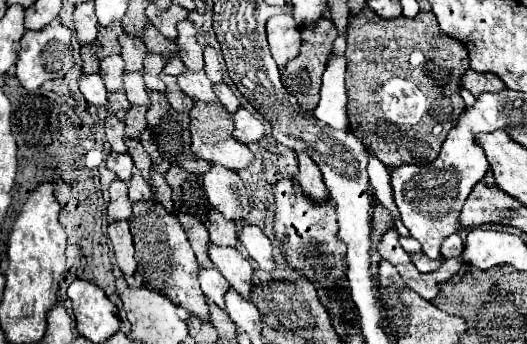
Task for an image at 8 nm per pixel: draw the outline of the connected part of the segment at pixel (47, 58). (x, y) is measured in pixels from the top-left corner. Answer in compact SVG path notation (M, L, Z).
M60 21L50 23L48 27L44 27L44 31L26 31L20 45L20 57L16 63L16 77L20 81L20 85L26 91L36 91L38 87L42 87L44 81L56 79L64 73L68 73L74 65L72 61L72 31L68 27L64 27Z

